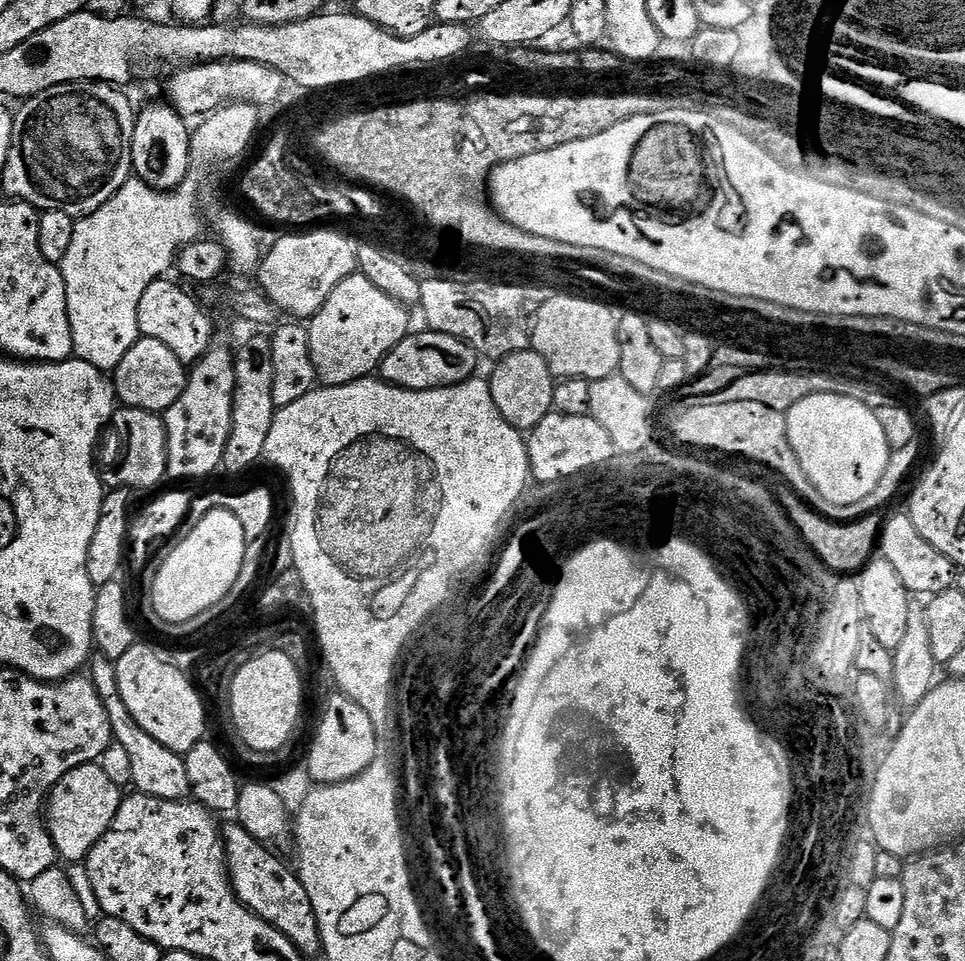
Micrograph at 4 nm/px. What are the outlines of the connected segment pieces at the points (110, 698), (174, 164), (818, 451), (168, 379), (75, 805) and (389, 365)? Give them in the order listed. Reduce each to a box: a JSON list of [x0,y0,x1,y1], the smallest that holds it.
[[86,654,192,800],[132,103,192,192],[786,394,893,506],[114,336,188,414],[46,763,123,863],[378,330,478,392]]

